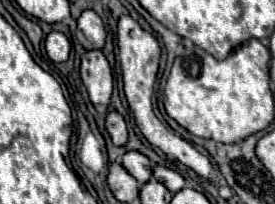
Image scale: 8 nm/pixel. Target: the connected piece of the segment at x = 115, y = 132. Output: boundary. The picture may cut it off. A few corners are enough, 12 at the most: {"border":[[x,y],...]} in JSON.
{"border":[[109,111],[105,127],[117,147],[127,145],[127,125]]}

